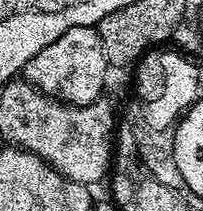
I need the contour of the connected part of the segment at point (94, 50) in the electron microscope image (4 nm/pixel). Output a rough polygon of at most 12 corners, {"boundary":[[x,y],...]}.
{"boundary":[[76,25],[30,58],[23,77],[52,101],[102,96],[96,28]]}

